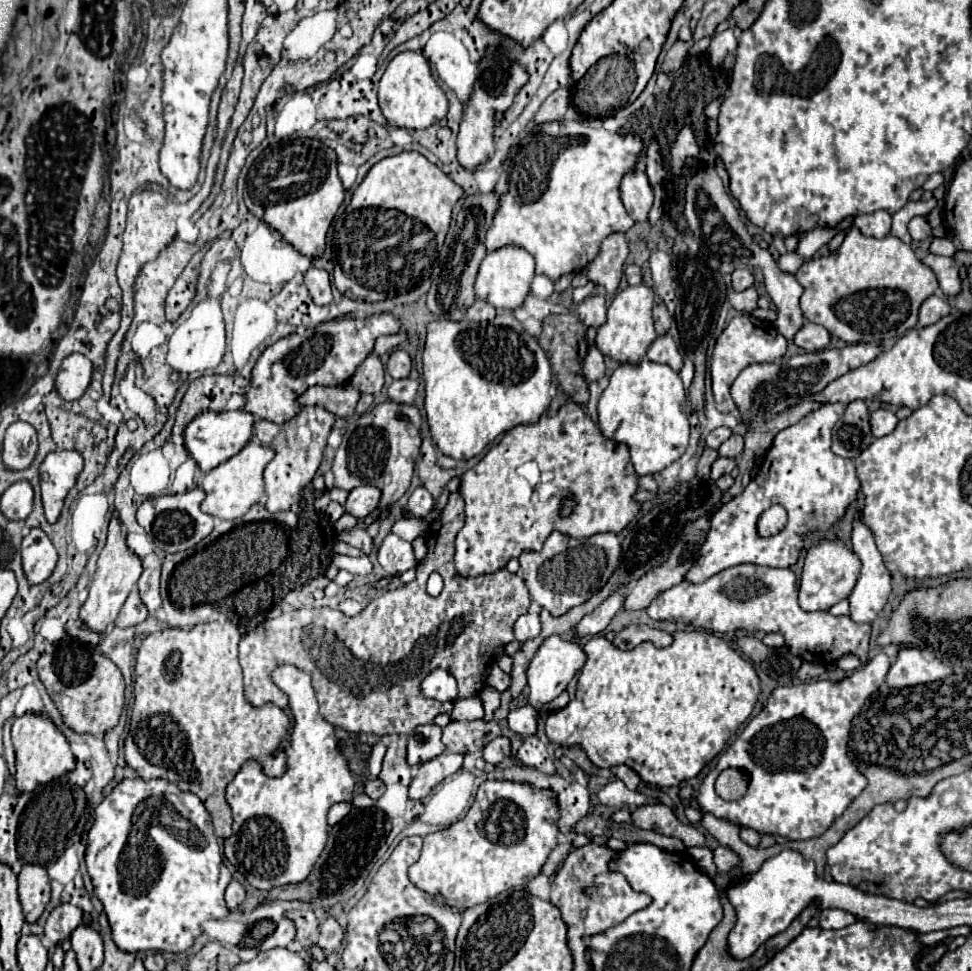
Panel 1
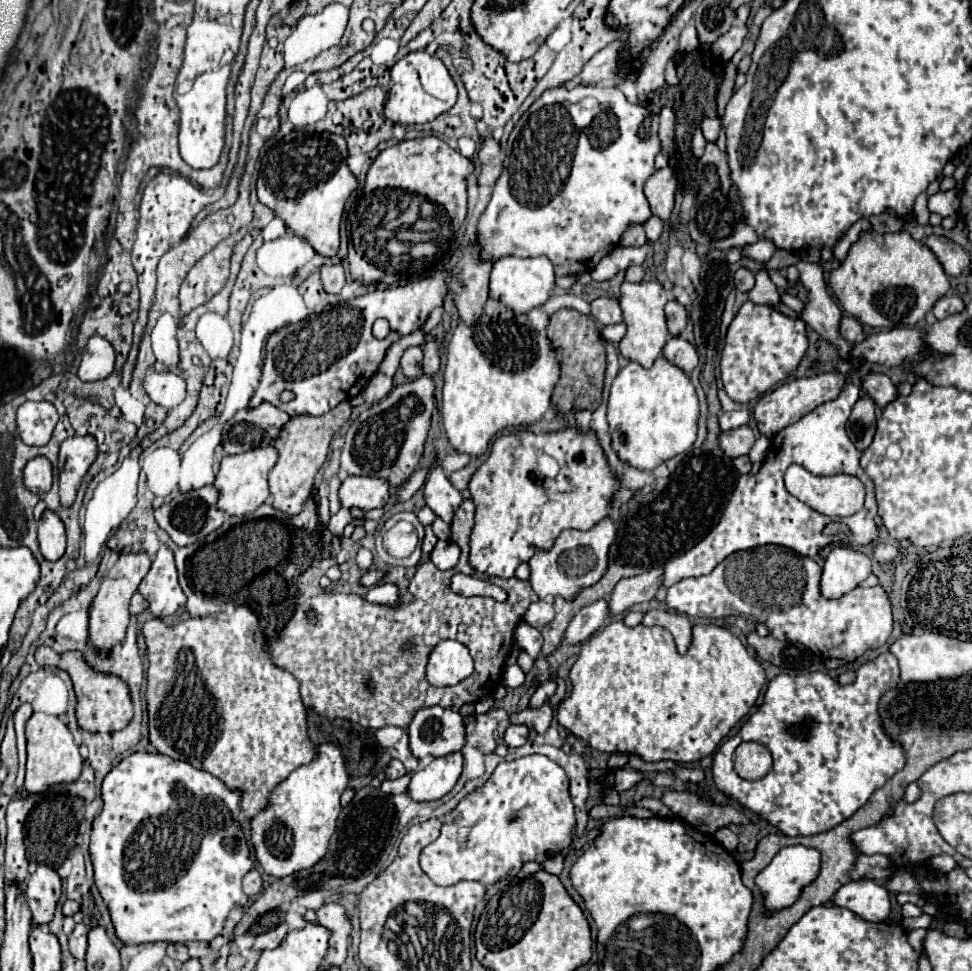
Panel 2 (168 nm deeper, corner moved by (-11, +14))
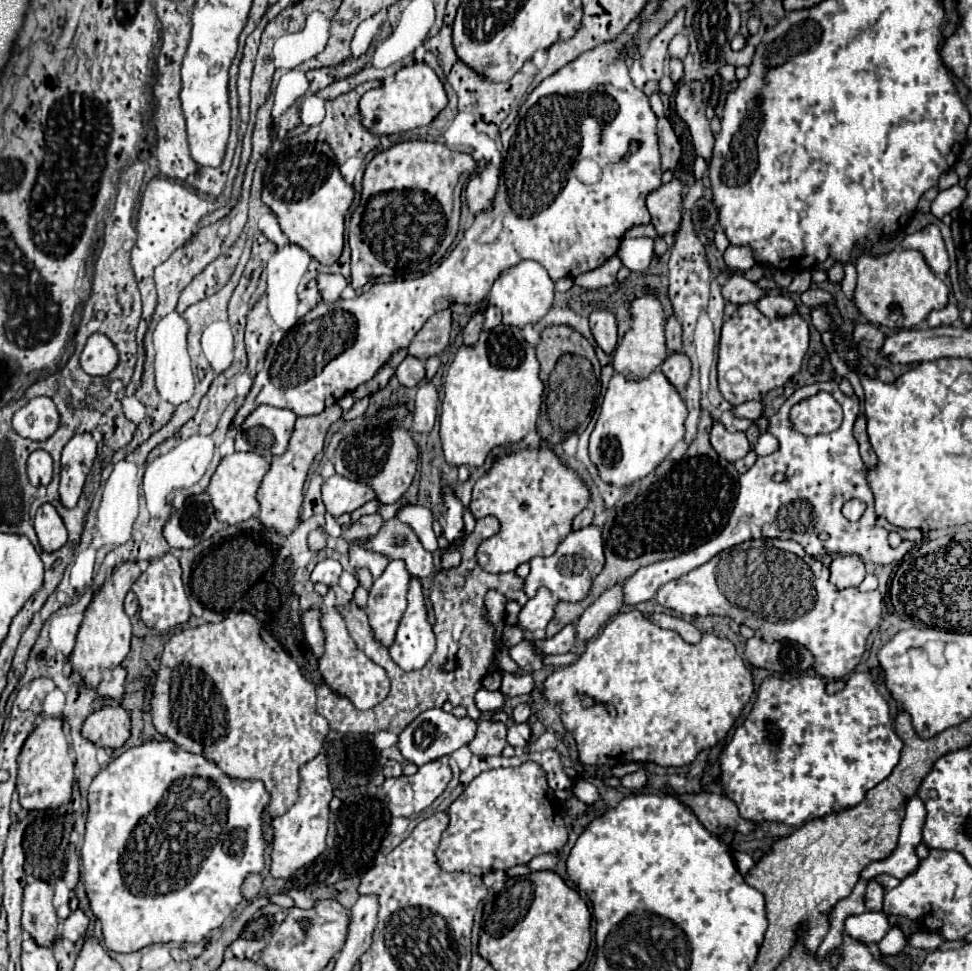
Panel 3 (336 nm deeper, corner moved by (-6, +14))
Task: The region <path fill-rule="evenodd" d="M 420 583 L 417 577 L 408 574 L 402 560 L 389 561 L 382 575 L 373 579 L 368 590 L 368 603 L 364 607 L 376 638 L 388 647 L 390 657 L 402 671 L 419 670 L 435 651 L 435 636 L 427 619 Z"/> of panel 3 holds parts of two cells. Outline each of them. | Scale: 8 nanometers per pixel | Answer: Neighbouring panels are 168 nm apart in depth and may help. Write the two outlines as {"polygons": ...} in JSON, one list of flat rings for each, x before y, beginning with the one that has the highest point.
{"polygons":[[[402,560,389,561,384,572,373,579,364,611,376,638,384,647,394,642,399,622,407,607,411,575]],[[411,577,407,607,399,622,394,642,388,647,390,657,402,671,422,668,435,651,435,636,427,619,423,586]]]}

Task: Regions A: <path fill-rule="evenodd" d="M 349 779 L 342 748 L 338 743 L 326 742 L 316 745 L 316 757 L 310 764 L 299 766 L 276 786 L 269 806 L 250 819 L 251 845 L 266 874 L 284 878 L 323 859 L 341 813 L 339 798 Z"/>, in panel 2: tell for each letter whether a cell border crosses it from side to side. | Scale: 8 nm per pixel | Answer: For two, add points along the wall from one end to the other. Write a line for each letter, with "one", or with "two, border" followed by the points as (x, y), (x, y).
A: one

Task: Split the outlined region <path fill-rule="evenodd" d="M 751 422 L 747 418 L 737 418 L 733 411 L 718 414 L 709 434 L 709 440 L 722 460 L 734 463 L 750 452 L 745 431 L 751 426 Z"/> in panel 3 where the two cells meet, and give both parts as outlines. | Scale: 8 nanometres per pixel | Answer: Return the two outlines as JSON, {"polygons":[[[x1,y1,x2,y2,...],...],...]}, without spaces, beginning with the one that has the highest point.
{"polygons":[[[724,411,718,414,717,418,723,427,725,427,726,430,730,430,730,432,746,431,752,422,747,420,747,418,737,418,737,416,734,416,733,411]],[[717,417,709,434,709,440,721,459,730,463,744,458,751,450,745,431,730,432,723,427]]]}

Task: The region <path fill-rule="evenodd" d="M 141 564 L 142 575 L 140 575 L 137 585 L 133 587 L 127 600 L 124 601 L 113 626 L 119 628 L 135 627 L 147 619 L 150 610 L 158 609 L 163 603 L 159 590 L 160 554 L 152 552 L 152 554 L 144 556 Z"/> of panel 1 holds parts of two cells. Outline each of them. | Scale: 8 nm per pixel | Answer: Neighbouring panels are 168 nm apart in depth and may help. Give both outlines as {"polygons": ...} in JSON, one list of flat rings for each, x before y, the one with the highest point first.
{"polygons":[[[152,552,142,558,141,564,143,571,136,586,139,588,141,602,146,606,146,609,153,611,163,603,159,590,161,556]],[[135,586,127,600,124,601,124,605,122,605,122,609,118,613,113,626,118,626,119,628,135,627,147,619,148,613,149,610,141,602,139,588]]]}

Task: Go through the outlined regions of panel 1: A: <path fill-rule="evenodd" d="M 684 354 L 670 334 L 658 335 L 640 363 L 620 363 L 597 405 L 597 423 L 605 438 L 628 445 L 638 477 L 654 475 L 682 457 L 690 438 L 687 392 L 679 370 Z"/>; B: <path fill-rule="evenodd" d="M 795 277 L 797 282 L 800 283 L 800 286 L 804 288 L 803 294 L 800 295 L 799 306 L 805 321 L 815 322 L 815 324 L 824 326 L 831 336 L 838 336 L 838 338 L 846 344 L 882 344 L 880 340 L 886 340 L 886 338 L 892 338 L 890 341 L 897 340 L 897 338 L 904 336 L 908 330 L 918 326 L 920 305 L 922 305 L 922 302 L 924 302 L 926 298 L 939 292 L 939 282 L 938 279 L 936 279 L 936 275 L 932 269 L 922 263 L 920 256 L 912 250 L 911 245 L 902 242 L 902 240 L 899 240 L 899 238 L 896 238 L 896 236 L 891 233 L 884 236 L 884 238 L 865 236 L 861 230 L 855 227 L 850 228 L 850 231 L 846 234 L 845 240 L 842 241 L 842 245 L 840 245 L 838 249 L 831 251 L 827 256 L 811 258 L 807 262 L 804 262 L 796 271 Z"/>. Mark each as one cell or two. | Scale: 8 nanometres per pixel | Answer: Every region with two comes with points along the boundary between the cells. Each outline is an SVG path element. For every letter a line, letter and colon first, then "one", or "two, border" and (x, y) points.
A: two, border (646, 356), (652, 361), (669, 365), (678, 372)
B: one

